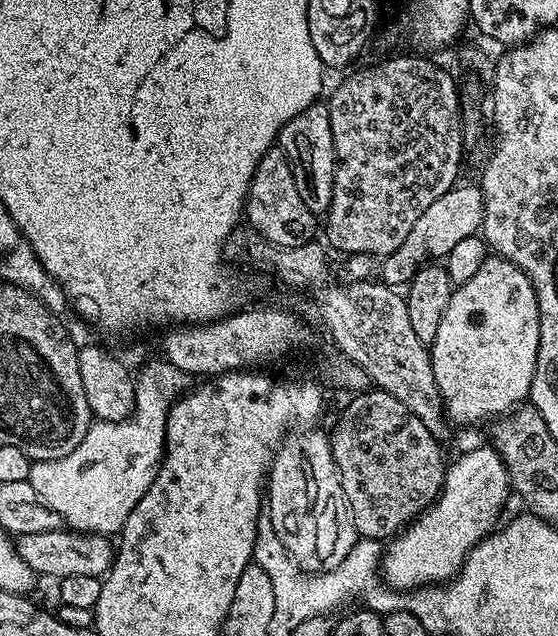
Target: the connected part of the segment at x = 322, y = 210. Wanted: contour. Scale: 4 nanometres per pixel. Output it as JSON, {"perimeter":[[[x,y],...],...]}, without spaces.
{"perimeter":[[[318,101],[303,109],[303,113],[291,117],[291,121],[287,121],[287,125],[281,127],[279,146],[293,167],[295,189],[299,189],[299,197],[303,200],[303,205],[307,205],[307,209],[311,209],[314,216],[324,216],[331,205],[333,174],[337,168],[328,106]]]}

